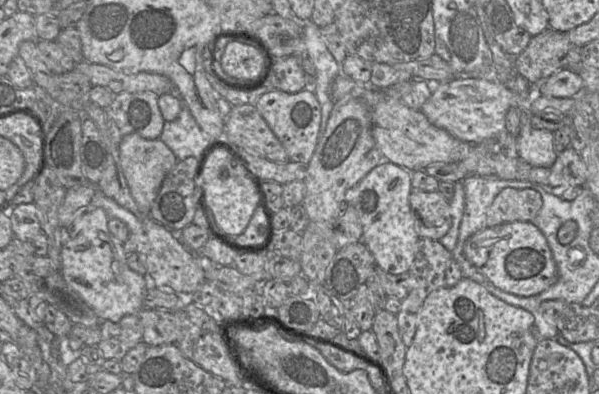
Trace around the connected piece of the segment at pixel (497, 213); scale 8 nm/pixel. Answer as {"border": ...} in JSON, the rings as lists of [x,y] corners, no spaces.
{"border":[[[504,188],[487,210],[486,225],[532,222],[542,205],[541,194],[533,189]]]}

